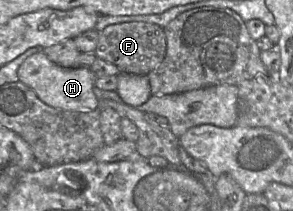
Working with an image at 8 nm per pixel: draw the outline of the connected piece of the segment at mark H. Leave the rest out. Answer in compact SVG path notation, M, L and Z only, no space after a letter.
M39 50L29 56L18 69L18 81L31 88L45 104L69 111L92 111L99 109L99 100L94 94L97 77L90 68L63 68L53 63Z

